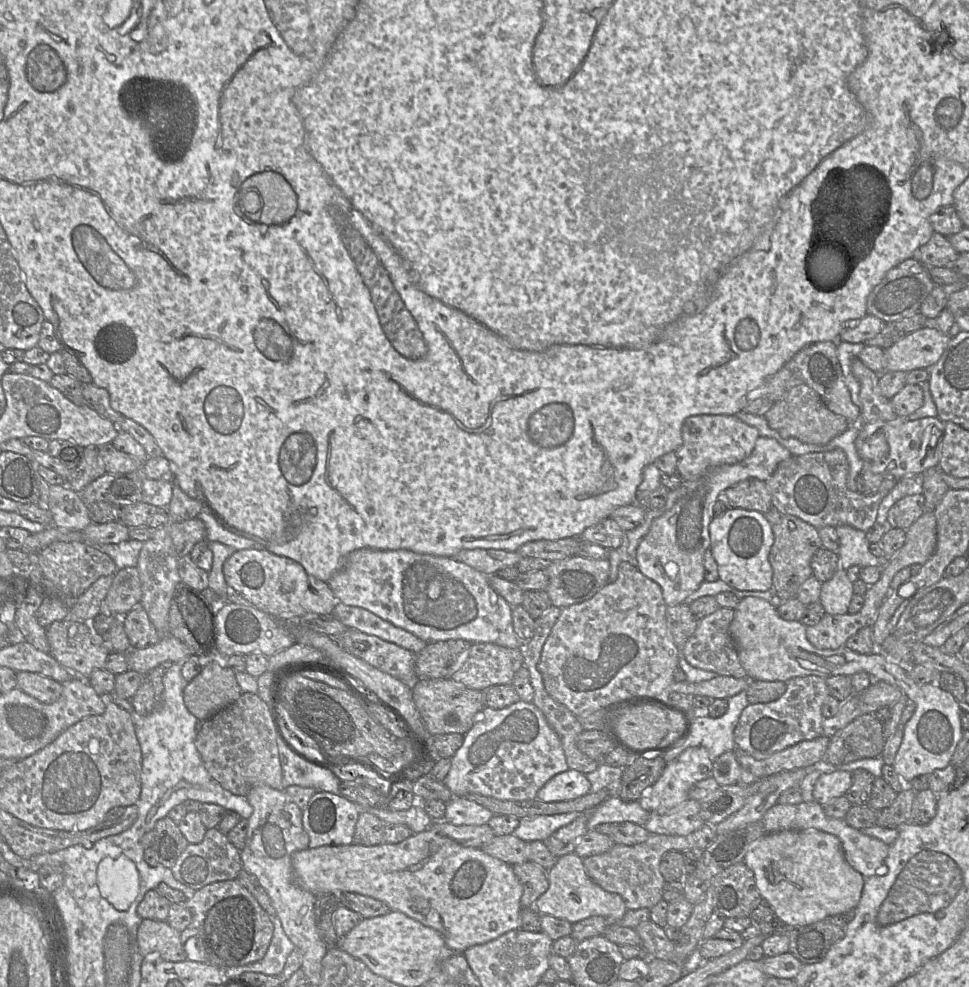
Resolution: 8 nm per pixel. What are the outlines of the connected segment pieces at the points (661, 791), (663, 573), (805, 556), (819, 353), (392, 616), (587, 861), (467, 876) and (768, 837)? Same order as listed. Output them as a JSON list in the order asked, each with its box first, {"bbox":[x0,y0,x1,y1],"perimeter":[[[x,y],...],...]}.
[{"bbox":[638,748,712,813],"perimeter":[[[687,748],[677,758],[666,764],[659,779],[638,800],[640,806],[648,813],[676,809],[689,799],[688,793],[697,782],[711,777],[712,763],[706,748]]]},{"bbox":[635,436,792,606],"perimeter":[[[759,436],[752,453],[735,464],[711,468],[694,481],[686,482],[686,493],[665,513],[657,516],[648,533],[638,545],[635,566],[662,590],[666,605],[675,606],[696,591],[704,581],[704,553],[710,547],[709,524],[713,505],[729,487],[748,478],[766,482],[778,465],[792,456],[773,438]]]},{"bbox":[769,515,822,602],"perimeter":[[[782,515],[780,521],[772,525],[774,542],[769,553],[773,570],[772,588],[782,602],[796,598],[803,582],[811,575],[811,559],[822,547],[818,529],[793,515]]]},{"bbox":[741,341,861,425],"perimeter":[[[837,341],[808,345],[794,354],[774,375],[769,377],[741,412],[764,416],[775,402],[797,385],[807,385],[833,413],[844,417],[850,425],[860,425],[861,411],[852,402],[837,356]]]},{"bbox":[327,548,521,648],"perimeter":[[[360,548],[347,556],[343,567],[327,583],[343,604],[367,609],[427,644],[462,639],[470,643],[489,642],[508,648],[521,648],[513,629],[512,607],[490,586],[487,575],[452,557],[420,554],[408,549]]]},{"bbox":[583,834,702,910],"perimeter":[[[650,834],[642,843],[635,846],[614,844],[607,852],[583,858],[587,876],[602,889],[619,894],[627,910],[639,908],[651,909],[662,898],[665,879],[659,866],[662,856],[668,851],[692,852],[696,855],[697,864],[702,852],[695,846],[690,837],[679,835]]]},{"bbox":[292,829,523,954],"perimeter":[[[431,829],[413,833],[397,844],[362,846],[352,843],[307,848],[293,854],[292,867],[298,885],[313,895],[352,892],[377,899],[391,911],[402,912],[441,933],[454,953],[463,954],[472,946],[488,943],[522,926],[523,886],[513,866],[486,854],[481,848],[464,847]]]},{"bbox":[743,830,865,927],"perimeter":[[[820,830],[766,833],[753,844],[743,863],[753,871],[762,900],[772,907],[775,917],[786,927],[803,927],[832,915],[852,913],[860,901],[865,882],[846,861],[841,841]]]}]

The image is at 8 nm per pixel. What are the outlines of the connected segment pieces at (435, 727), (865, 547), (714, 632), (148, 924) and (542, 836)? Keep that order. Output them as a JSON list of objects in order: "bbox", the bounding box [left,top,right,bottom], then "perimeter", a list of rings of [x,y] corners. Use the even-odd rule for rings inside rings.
[{"bbox":[412,678,486,736],"perimeter":[[[451,678],[419,679],[412,689],[412,695],[419,714],[432,736],[451,733],[465,735],[472,728],[477,712],[486,707],[482,691],[467,688]]]},{"bbox":[835,525,887,571],"perimeter":[[[839,525],[839,526],[836,526],[835,529],[836,529],[836,532],[839,538],[839,544],[840,544],[839,549],[837,551],[837,554],[839,557],[840,569],[847,571],[848,568],[850,568],[851,566],[858,566],[860,568],[869,567],[869,566],[885,566],[887,562],[884,559],[884,552],[883,552],[883,557],[881,558],[875,557],[872,553],[870,553],[870,550],[869,550],[870,544],[866,539],[864,531],[858,530],[848,525]]]},{"bbox":[680,607,747,678],"perimeter":[[[719,607],[712,614],[698,620],[697,627],[680,649],[680,654],[695,668],[715,672],[721,676],[734,678],[747,678],[747,673],[742,667],[738,653],[729,633],[729,626],[734,618],[735,609]]]},{"bbox":[137,919,187,961],"perimeter":[[[142,919],[137,931],[139,951],[143,957],[158,952],[165,961],[185,961],[187,955],[180,934],[167,921]]]},{"bbox":[513,812,579,843],"perimeter":[[[570,812],[521,818],[513,834],[527,843],[545,841],[556,830],[570,824],[579,815],[579,812]]]}]

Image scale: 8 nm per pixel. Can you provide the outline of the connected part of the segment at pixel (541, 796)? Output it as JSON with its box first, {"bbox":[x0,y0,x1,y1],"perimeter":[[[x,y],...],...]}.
{"bbox":[536,769,590,802],"perimeter":[[[568,769],[553,776],[538,791],[536,799],[544,802],[573,800],[590,793],[590,782],[579,771]]]}

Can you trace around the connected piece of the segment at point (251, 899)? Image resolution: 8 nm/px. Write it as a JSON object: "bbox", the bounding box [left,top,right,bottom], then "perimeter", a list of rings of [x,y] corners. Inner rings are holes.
{"bbox":[185,879,274,968],"perimeter":[[[237,879],[219,881],[219,882],[208,884],[203,888],[197,890],[191,899],[187,899],[185,902],[185,905],[190,910],[192,915],[192,922],[188,927],[196,929],[197,932],[199,933],[199,936],[202,939],[204,949],[207,953],[208,963],[210,963],[211,965],[217,968],[244,966],[250,963],[260,961],[265,956],[273,936],[274,926],[272,924],[270,916],[259,905],[255,897]]]}

